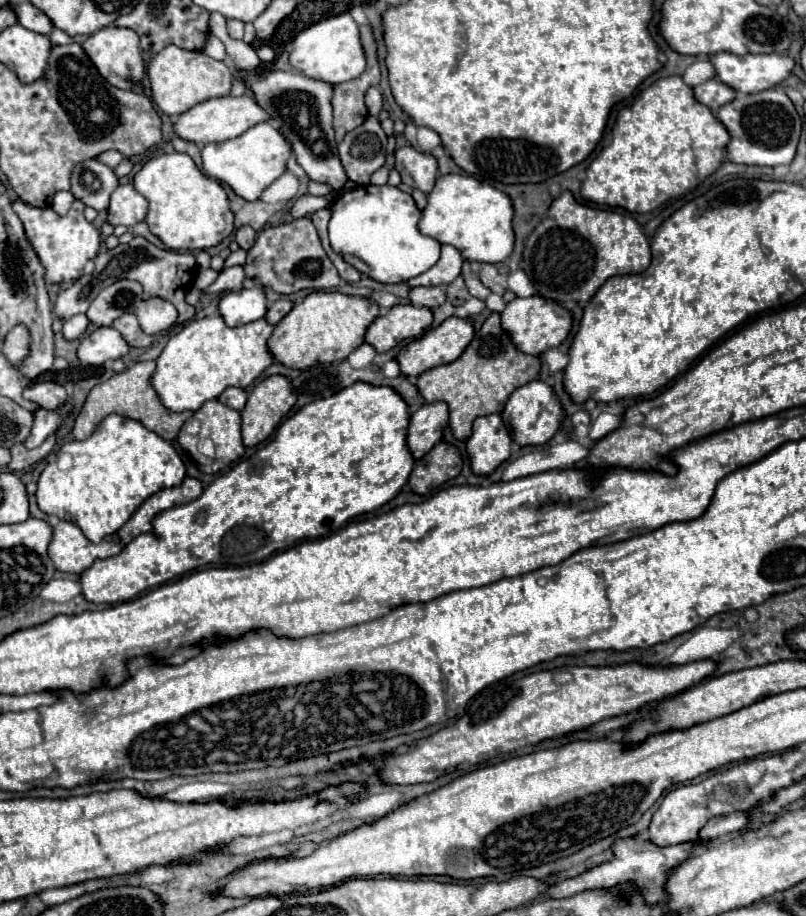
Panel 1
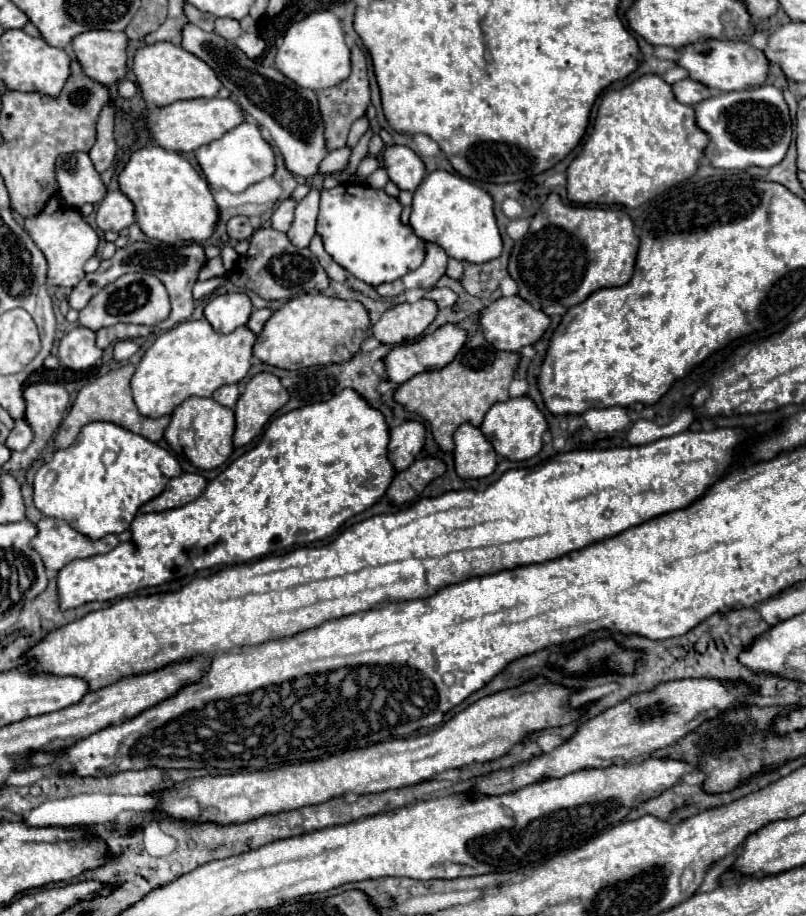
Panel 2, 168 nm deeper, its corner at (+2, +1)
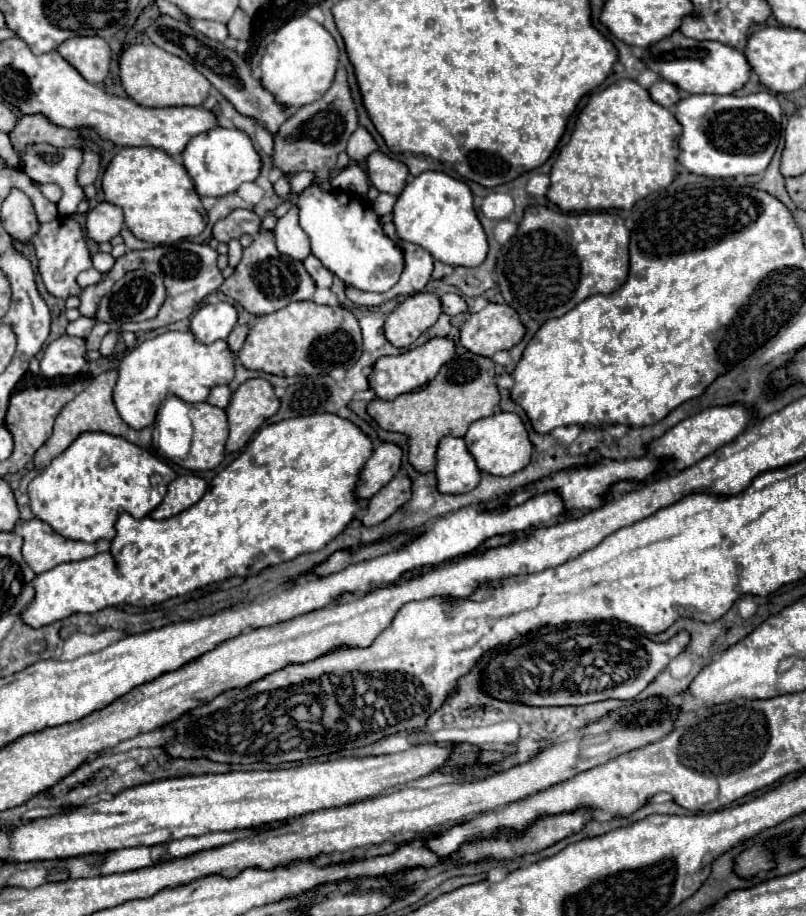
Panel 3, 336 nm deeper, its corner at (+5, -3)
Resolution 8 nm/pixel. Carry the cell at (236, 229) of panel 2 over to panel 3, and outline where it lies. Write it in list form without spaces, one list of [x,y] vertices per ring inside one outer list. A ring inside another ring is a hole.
[[[234,210],[230,212],[226,218],[218,220],[214,230],[212,230],[212,236],[218,240],[218,242],[230,242],[234,238],[240,238],[242,234],[258,234],[260,232],[260,218],[250,212],[250,210]]]

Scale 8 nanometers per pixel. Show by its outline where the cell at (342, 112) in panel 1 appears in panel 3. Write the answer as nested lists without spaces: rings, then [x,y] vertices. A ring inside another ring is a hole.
[[[338,68],[332,88],[320,100],[302,106],[298,112],[290,116],[288,122],[282,124],[280,132],[274,138],[276,166],[280,166],[284,172],[290,172],[290,174],[312,170],[318,176],[316,182],[324,190],[332,190],[328,176],[336,168],[336,156],[342,150],[346,150],[346,142],[356,128],[358,128],[358,112],[350,92],[348,72],[346,68]]]

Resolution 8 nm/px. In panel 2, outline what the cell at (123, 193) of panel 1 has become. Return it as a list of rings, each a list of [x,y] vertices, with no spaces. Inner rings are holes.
[[[115,190],[109,192],[99,208],[97,208],[97,226],[107,232],[107,230],[123,230],[129,228],[135,222],[135,208],[131,204],[131,200],[127,200],[127,196],[123,196],[123,192]]]

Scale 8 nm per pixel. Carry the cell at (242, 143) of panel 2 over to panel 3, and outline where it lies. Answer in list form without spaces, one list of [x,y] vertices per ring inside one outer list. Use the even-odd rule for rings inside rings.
[[[214,128],[204,134],[198,134],[190,140],[186,150],[182,152],[184,168],[188,170],[190,178],[196,184],[196,190],[200,196],[226,196],[238,190],[242,182],[254,182],[260,176],[262,160],[260,154],[254,150],[252,140],[242,130],[226,130],[226,128]]]

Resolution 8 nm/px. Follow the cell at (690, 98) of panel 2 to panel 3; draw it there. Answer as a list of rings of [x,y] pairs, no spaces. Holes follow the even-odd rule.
[[[666,80],[654,84],[654,86],[650,88],[650,96],[654,98],[654,102],[658,102],[658,104],[662,104],[664,108],[670,108],[670,110],[672,110],[672,104],[676,104],[676,100],[682,100],[682,94],[680,94],[680,90],[676,88],[676,84],[666,82]]]

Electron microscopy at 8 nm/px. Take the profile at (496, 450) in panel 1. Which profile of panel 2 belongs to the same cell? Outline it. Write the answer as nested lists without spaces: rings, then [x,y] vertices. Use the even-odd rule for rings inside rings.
[[[463,424],[453,434],[455,450],[453,464],[461,480],[485,478],[497,466],[497,454],[491,448],[491,442],[471,424]]]

